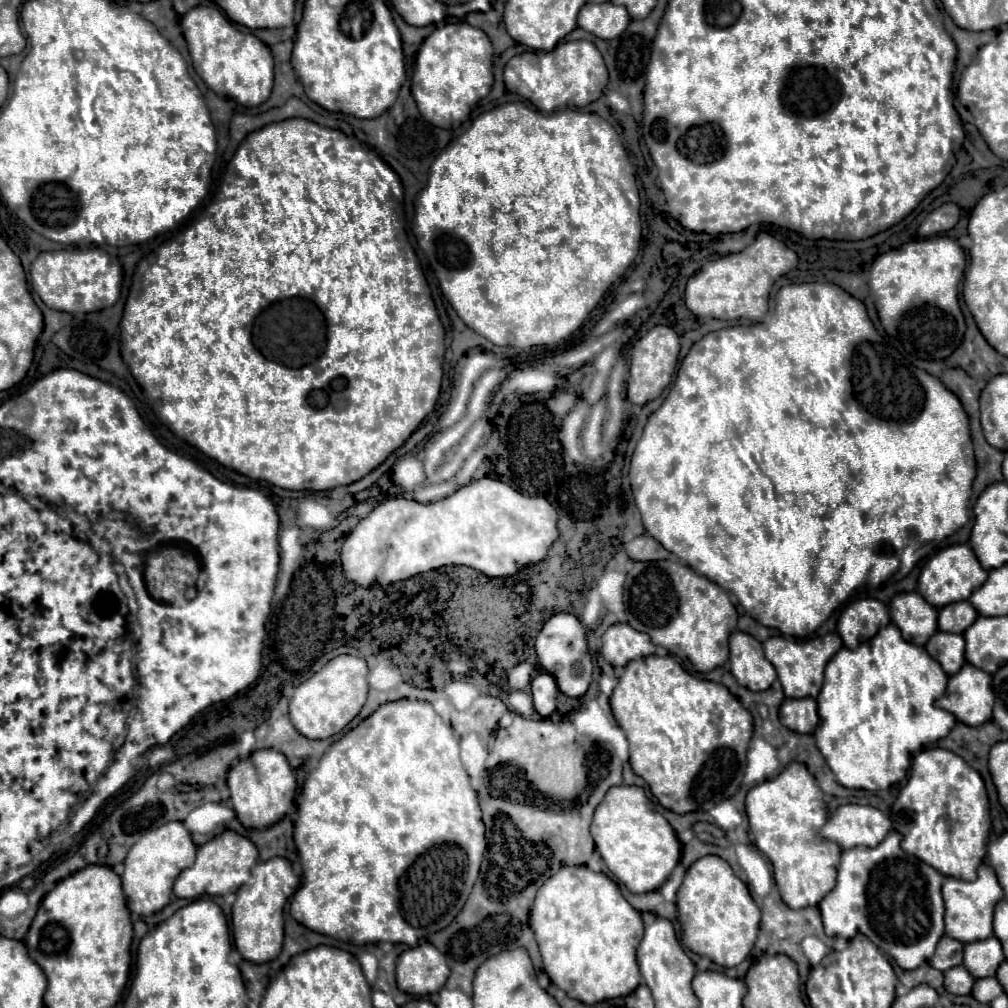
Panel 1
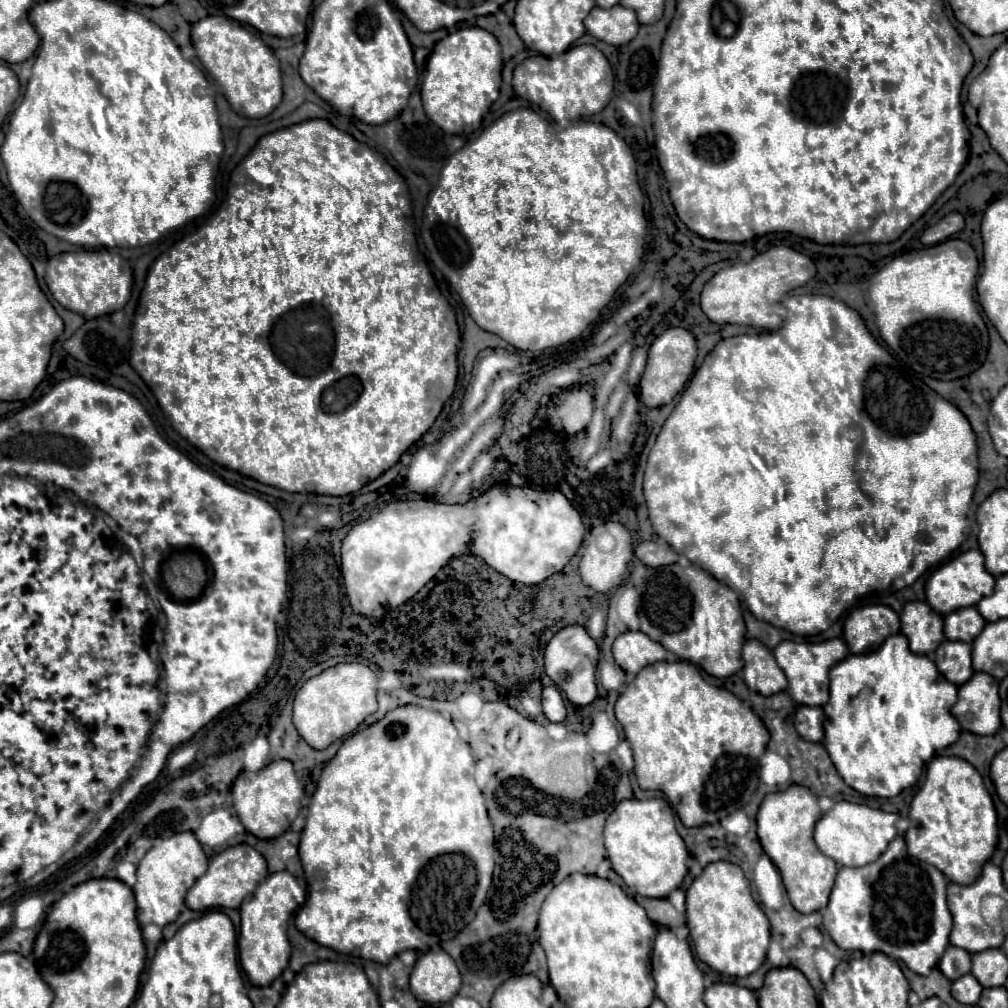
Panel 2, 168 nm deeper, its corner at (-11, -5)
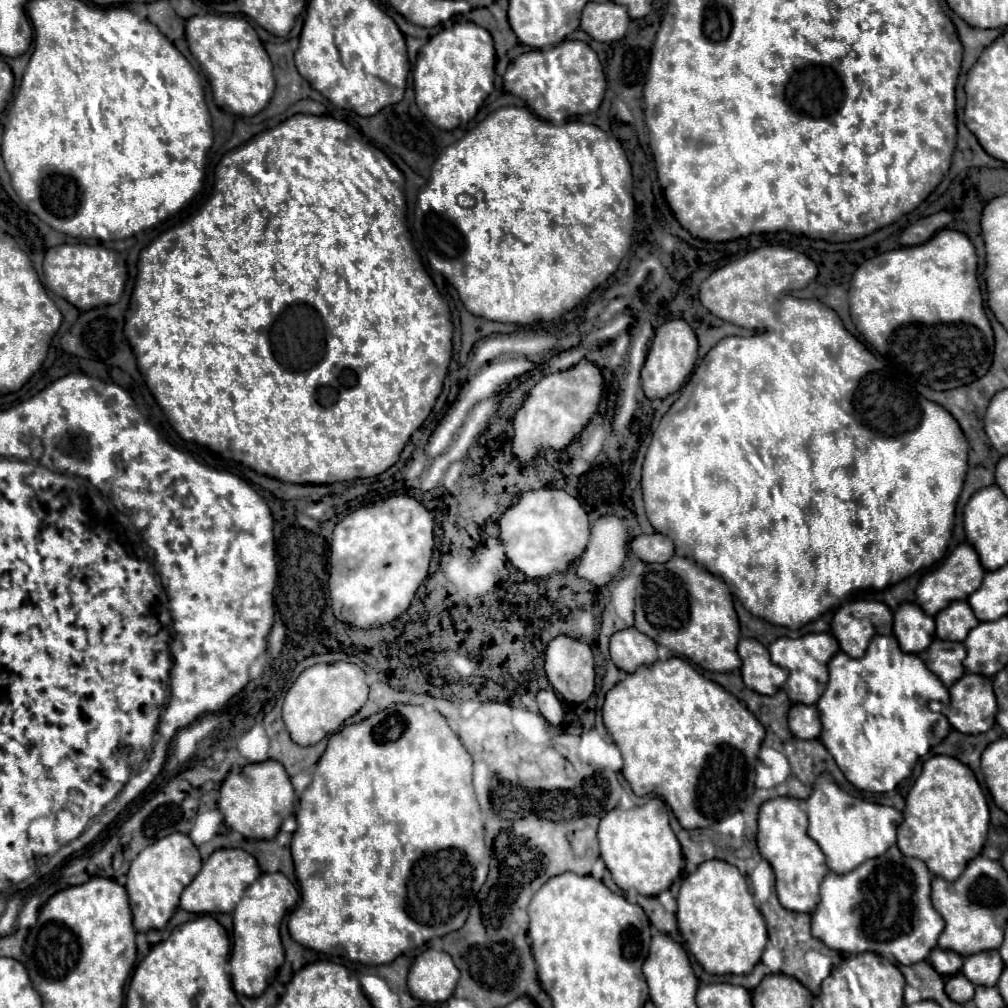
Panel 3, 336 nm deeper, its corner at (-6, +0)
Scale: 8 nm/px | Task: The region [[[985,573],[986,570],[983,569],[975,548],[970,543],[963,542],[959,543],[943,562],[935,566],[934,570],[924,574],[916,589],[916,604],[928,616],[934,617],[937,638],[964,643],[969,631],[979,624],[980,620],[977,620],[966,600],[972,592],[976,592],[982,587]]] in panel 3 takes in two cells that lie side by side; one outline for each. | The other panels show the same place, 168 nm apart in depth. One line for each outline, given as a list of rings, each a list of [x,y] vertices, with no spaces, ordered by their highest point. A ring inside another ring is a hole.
[[[968,542],[959,543],[953,549],[953,552],[945,557],[943,562],[935,566],[934,570],[927,571],[927,574],[924,574],[916,589],[916,604],[928,616],[935,617],[949,604],[959,600],[968,600],[972,592],[976,592],[982,587],[985,573],[986,570],[983,569],[975,548]]]
[[[965,600],[949,604],[942,612],[938,612],[934,619],[937,638],[961,643],[964,643],[969,631],[976,628],[980,622]]]

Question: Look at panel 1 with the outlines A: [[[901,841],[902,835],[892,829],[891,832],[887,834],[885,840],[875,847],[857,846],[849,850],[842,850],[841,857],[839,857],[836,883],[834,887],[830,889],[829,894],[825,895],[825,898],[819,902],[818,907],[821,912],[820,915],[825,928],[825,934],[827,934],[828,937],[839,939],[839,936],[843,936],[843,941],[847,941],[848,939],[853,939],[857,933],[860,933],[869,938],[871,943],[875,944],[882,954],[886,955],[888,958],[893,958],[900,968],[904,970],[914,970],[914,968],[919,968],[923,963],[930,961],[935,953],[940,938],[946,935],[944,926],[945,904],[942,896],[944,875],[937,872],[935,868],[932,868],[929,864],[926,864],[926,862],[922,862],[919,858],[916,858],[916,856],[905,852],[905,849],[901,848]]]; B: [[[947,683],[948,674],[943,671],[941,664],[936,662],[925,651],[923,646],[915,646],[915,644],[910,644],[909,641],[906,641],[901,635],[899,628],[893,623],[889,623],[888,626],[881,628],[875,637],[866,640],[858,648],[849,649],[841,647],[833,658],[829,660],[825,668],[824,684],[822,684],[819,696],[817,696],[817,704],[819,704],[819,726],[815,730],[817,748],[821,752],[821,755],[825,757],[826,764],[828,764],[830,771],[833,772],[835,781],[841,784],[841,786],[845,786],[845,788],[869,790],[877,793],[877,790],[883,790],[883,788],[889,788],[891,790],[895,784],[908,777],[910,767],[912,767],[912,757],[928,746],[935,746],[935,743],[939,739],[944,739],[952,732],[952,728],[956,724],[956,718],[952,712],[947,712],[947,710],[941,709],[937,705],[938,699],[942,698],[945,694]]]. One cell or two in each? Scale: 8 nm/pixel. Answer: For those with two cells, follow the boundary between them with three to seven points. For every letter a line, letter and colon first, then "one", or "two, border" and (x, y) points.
A: one
B: one

